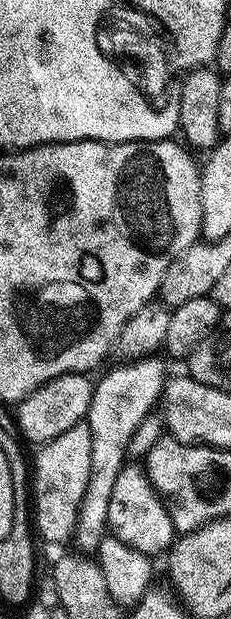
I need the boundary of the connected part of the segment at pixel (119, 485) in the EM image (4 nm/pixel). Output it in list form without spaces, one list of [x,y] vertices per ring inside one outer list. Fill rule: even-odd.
[[[134,460],[127,461],[122,467],[120,476],[116,476],[116,484],[112,488],[112,500],[108,500],[106,525],[113,537],[124,540],[124,544],[136,548],[136,552],[144,552],[151,556],[165,555],[176,541],[176,531],[170,513],[166,511],[164,499],[150,483],[145,465]]]

